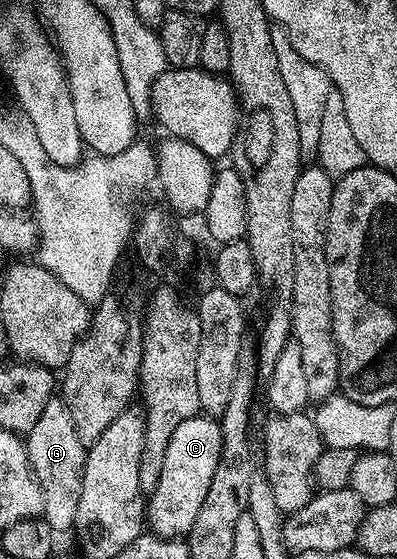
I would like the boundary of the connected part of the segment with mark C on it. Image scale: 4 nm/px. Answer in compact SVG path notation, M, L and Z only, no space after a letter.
M198 414L187 418L187 422L179 422L175 434L171 434L171 443L167 445L159 482L147 496L147 524L152 535L167 540L188 537L191 526L195 526L195 517L203 507L203 498L207 498L222 450L223 434L214 417Z

